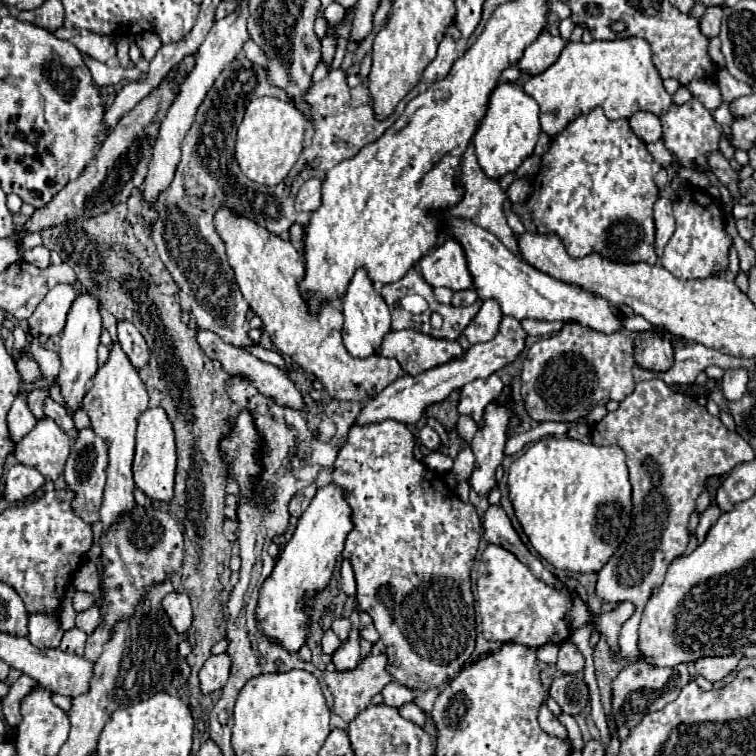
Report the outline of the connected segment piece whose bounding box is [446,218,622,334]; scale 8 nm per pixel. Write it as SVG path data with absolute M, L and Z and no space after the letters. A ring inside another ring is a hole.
M446 218L446 226L448 232L462 244L466 252L468 270L470 274L474 274L474 286L480 300L488 300L488 298L496 300L500 304L502 314L514 316L516 320L524 320L524 318L558 320L558 322L574 320L578 324L590 326L606 334L622 330L620 318L614 314L614 310L604 298L594 296L578 286L566 284L562 280L556 280L536 270L522 258L514 256L494 234L480 230L480 226L476 226L474 222L468 222L464 218Z

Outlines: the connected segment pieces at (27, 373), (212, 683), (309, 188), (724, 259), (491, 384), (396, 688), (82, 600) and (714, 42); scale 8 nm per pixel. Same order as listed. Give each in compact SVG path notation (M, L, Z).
M28 352L16 356L16 368L18 368L20 376L22 376L26 382L34 382L34 380L38 380L38 378L42 376L38 362L36 362Z
M220 654L220 656L210 656L204 666L198 672L198 680L200 680L200 692L202 694L210 694L214 690L222 690L228 682L228 674L230 674L230 658L228 654Z
M306 180L298 192L298 198L296 198L296 210L298 212L314 212L320 208L322 204L322 192L320 192L320 180Z
M680 176L672 180L672 188L674 188L672 202L674 202L676 230L664 248L660 264L676 278L682 278L682 280L722 274L728 266L728 248L732 240L724 230L724 218L722 218L724 214L720 204L708 194L694 192L694 188Z
M496 374L484 378L484 380L468 382L462 388L458 412L472 416L476 420L476 424L482 424L482 414L484 414L486 404L490 404L496 398L500 398L502 388L504 388L504 384Z
M394 680L382 690L382 696L384 696L384 704L386 706L394 706L394 708L400 708L400 706L416 700L412 690L408 690L406 686L402 686L402 684L394 682Z
M76 592L74 594L74 610L76 612L88 610L94 602L96 602L96 596L94 594L88 594L88 592Z
M718 36L713 37L712 39L710 39L710 45L709 45L709 54L710 57L712 58L712 60L714 60L714 62L720 66L720 67L724 67L725 66L725 59L724 56L721 52L721 41L720 38Z

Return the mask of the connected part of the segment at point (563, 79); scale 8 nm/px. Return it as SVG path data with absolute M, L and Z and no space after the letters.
M644 38L592 40L590 44L568 42L550 68L522 82L522 90L538 102L540 126L550 138L596 106L602 106L610 120L630 118L640 110L664 116L672 106L672 96L662 86L662 78L650 58L650 44Z

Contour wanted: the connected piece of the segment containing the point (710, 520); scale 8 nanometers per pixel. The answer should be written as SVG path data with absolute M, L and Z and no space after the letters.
M712 502L702 514L700 514L700 524L698 524L698 528L696 528L696 536L698 536L698 542L702 542L704 538L706 538L706 534L708 534L708 530L712 528L712 524L716 522L716 518L722 514L722 510L718 508L718 504L716 502Z

